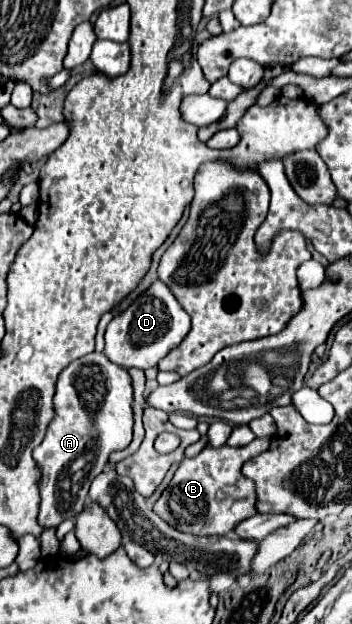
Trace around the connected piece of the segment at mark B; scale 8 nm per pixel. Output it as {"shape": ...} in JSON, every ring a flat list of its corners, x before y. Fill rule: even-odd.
{"shape":[[255,438,244,447,205,447,197,457,183,459,179,469,175,471,169,487,161,493,153,511,171,527,191,535,203,537,221,537,231,533,241,521,249,519,257,513,257,493,255,483,241,475,241,465,245,459,259,455,269,449,271,438],[225,485,235,485,235,493,231,497,223,497,221,489]]}

